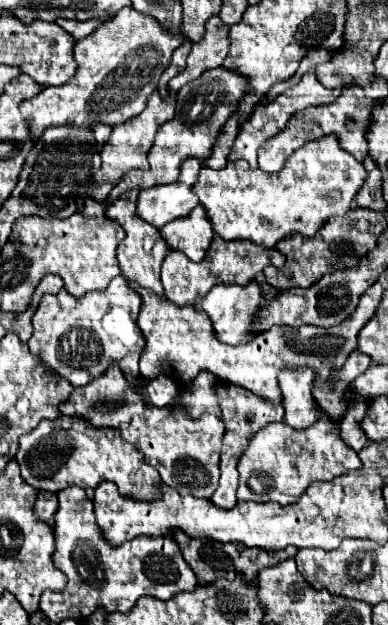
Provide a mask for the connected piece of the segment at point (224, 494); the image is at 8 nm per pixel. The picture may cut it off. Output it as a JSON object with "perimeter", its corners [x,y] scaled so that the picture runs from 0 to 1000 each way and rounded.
{"perimeter":[[[559,616],[554,626],[559,626],[559,635],[564,635],[564,648],[570,648],[570,658],[575,658],[575,677],[580,677],[585,690],[580,690],[580,699],[575,699],[575,722],[570,722],[570,766],[564,766],[564,779],[544,792],[544,805],[570,811],[570,814],[595,814],[611,805],[606,786],[611,786],[611,770],[616,770],[616,760],[611,760],[616,728],[626,728],[637,709],[647,706],[647,699],[668,686],[678,686],[698,674],[724,674],[729,670],[729,654],[678,642],[673,635],[652,632],[647,626],[631,626],[626,619],[570,619],[570,616]]]}

